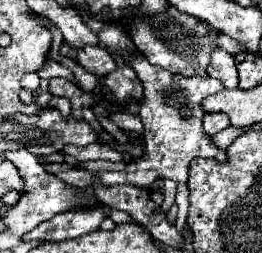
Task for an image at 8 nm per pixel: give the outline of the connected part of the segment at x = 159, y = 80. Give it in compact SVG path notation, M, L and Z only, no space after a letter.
M119 51L123 55L123 61L135 71L139 81L143 83L143 101L139 103L139 117L143 121L143 139L147 141L147 149L141 159L131 161L123 171L113 173L97 173L99 181L103 185L121 185L129 183L135 187L145 187L155 179L173 179L177 183L187 183L189 179L189 163L191 159L205 157L205 159L215 159L219 163L227 163L229 155L227 151L219 149L213 139L203 131L203 99L209 95L215 95L217 91L223 89L223 83L219 83L213 77L183 77L171 71L165 71L161 67L153 67L143 59L143 55L133 55L129 51Z

